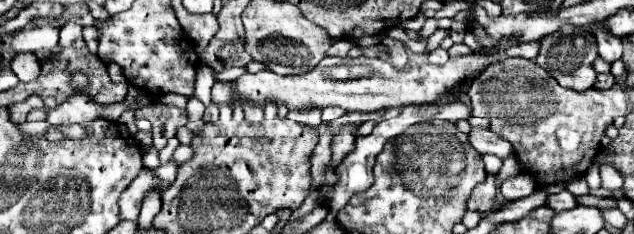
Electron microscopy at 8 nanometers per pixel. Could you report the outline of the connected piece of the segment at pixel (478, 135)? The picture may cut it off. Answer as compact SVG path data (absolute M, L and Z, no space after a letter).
M470 128L468 140L480 154L494 154L498 158L508 158L512 154L512 144L488 128Z

